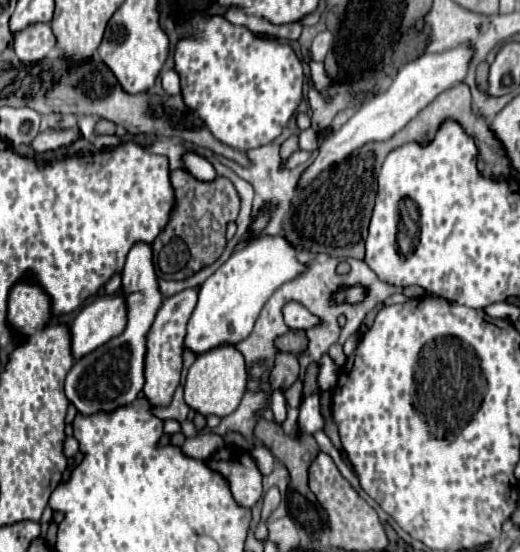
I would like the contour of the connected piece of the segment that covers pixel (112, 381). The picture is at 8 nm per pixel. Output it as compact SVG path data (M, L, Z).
M136 243L128 253L124 271L122 271L122 295L126 299L128 323L126 329L104 343L96 351L78 359L66 375L64 393L70 403L78 409L80 415L94 415L98 411L116 411L134 403L144 387L144 357L146 357L146 335L152 327L156 311L162 305L162 293L152 265L152 249L146 243Z

